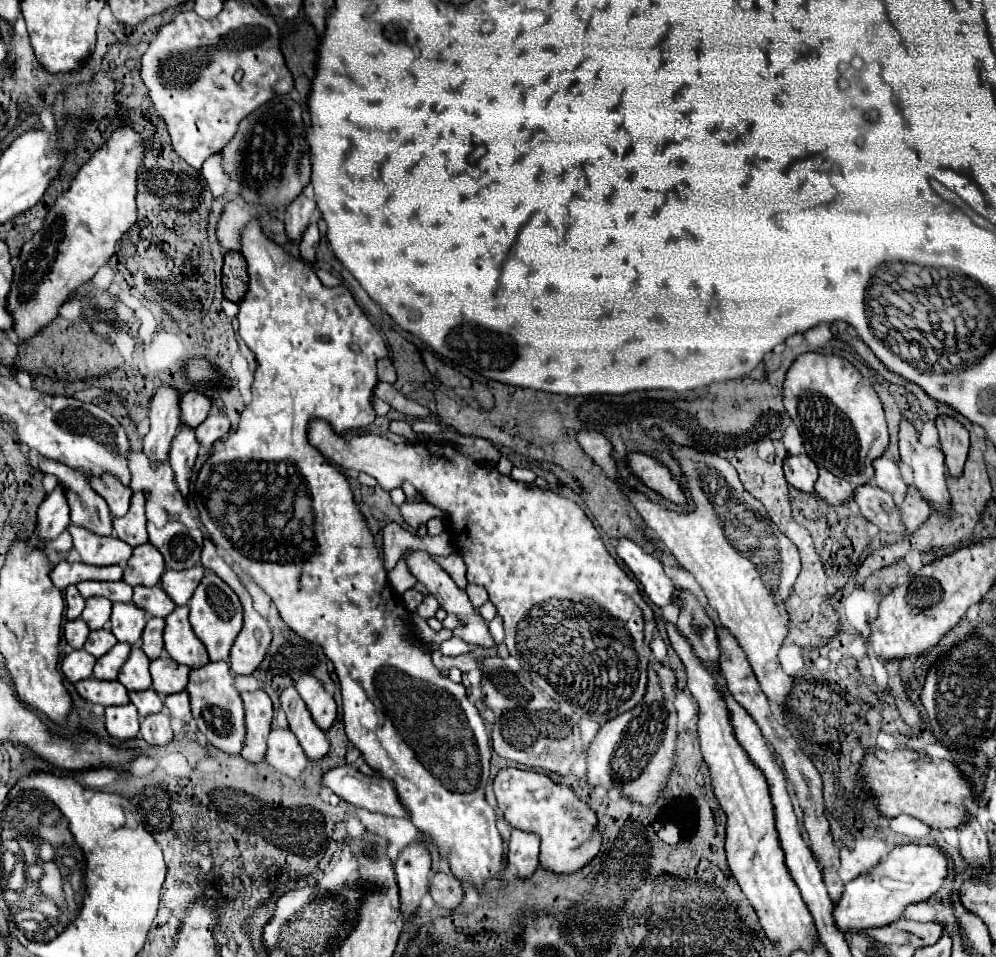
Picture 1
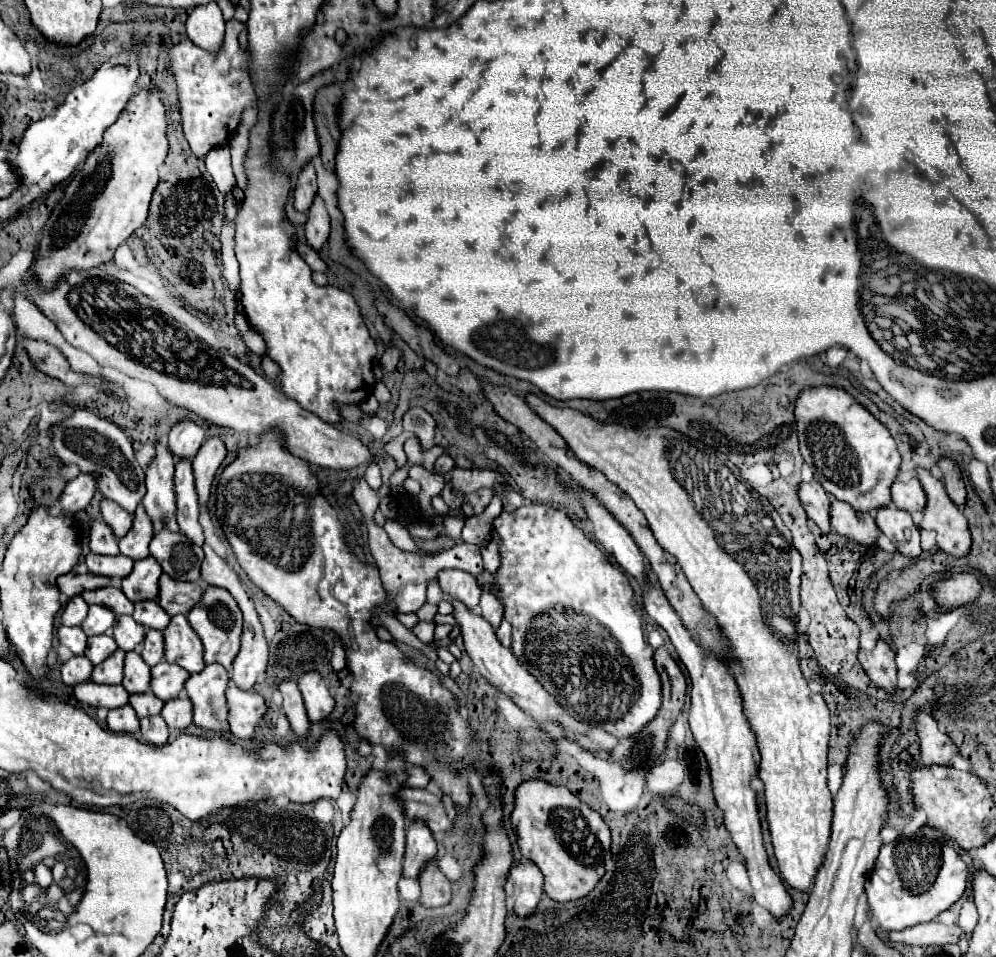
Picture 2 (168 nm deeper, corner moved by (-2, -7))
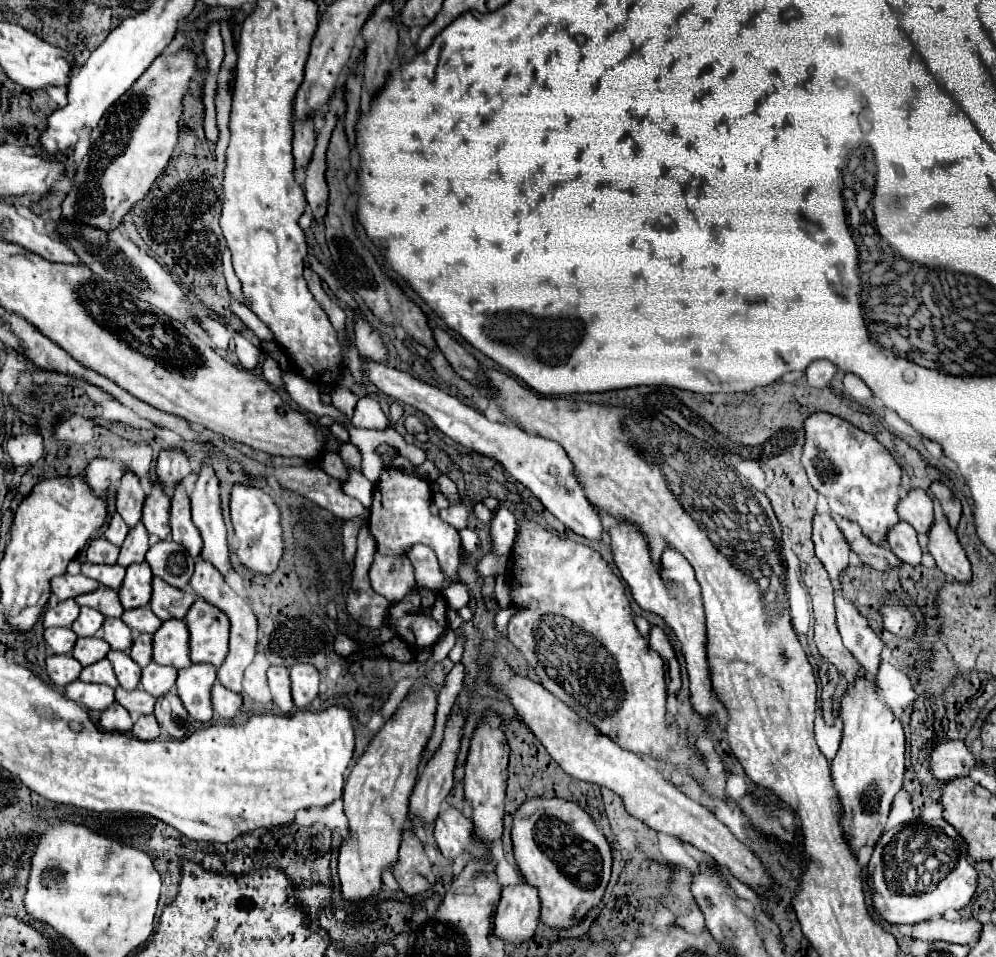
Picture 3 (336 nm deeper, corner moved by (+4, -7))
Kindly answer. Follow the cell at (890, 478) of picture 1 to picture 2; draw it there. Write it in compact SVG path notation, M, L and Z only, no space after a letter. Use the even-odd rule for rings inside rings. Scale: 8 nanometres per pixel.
M911 478L909 482L897 480L891 488L891 496L893 496L893 504L905 512L923 512L927 504L927 496L917 478Z

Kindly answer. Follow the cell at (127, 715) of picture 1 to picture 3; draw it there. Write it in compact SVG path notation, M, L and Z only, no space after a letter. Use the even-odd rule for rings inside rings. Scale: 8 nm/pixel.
M113 702L103 714L101 714L101 726L109 732L129 732L133 726L133 720L129 716L129 712L119 706L119 702Z

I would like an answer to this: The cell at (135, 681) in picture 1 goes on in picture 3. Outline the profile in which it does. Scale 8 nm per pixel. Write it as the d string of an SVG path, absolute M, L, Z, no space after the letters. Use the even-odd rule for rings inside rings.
M111 650L111 652L107 654L107 658L111 660L111 664L113 664L113 668L115 668L115 674L117 674L119 684L121 684L125 690L137 688L139 678L141 678L141 668L139 668L139 664L137 664L127 652L119 652L119 650Z

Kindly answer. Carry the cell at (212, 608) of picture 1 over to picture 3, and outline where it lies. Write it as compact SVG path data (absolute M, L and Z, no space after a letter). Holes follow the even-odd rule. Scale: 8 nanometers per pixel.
M197 598L185 616L189 628L189 648L193 662L209 662L221 666L229 650L227 614L207 600Z

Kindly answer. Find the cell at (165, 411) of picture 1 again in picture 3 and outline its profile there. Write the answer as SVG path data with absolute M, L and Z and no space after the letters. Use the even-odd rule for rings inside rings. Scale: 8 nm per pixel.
M159 482L153 484L151 492L145 498L141 522L145 524L145 528L147 528L149 534L155 534L161 540L171 530L169 528L169 496L163 490L163 486L159 486Z

